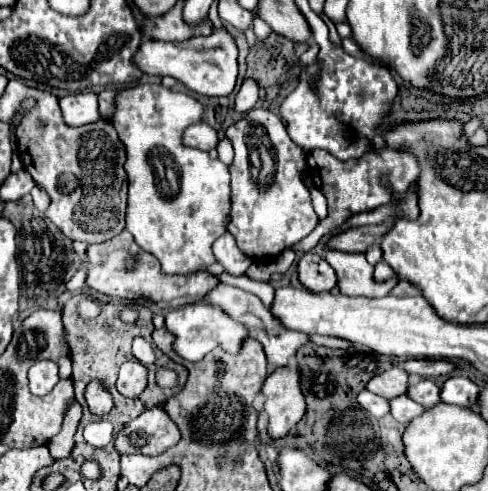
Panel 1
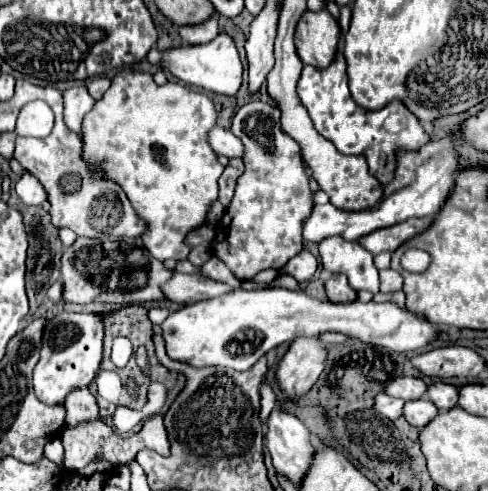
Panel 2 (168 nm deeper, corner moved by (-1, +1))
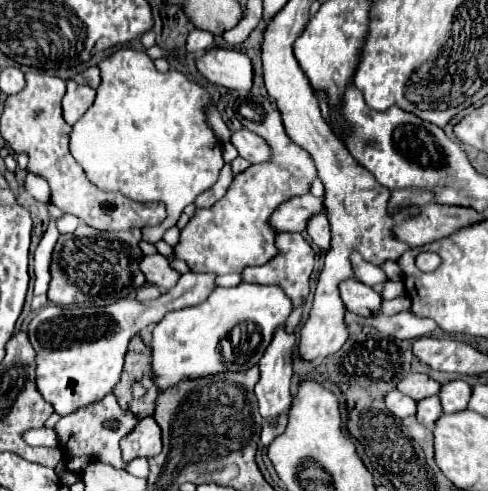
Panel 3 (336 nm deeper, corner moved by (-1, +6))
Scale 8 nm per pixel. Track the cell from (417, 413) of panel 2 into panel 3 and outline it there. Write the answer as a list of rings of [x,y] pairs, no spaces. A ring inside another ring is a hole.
[[[434,395],[434,397],[426,397],[426,399],[418,401],[416,405],[418,405],[418,409],[416,409],[416,419],[418,419],[424,427],[432,429],[434,423],[436,423],[436,419],[438,419],[440,413],[442,413],[440,399]]]

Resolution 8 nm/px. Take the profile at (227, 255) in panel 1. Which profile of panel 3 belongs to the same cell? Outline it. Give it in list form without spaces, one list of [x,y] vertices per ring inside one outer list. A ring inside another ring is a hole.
[[[186,273],[178,285],[154,301],[120,299],[106,307],[58,307],[48,305],[36,313],[28,325],[30,343],[36,349],[36,383],[40,395],[58,415],[70,415],[78,407],[102,399],[118,383],[128,341],[150,323],[158,323],[166,313],[200,305],[216,287],[214,273]]]

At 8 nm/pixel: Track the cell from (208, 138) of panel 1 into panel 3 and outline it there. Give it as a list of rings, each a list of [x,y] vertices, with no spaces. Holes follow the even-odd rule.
[[[248,129],[232,131],[230,143],[238,149],[238,155],[250,163],[262,163],[270,157],[270,147],[264,143],[264,139]]]

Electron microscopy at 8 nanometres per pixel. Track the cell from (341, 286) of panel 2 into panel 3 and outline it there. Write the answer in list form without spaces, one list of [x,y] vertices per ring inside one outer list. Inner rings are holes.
[[[346,279],[340,285],[340,297],[346,305],[348,311],[358,313],[362,317],[370,317],[376,315],[380,309],[380,293],[376,293],[374,289],[370,289],[368,285],[356,281],[356,279]]]

